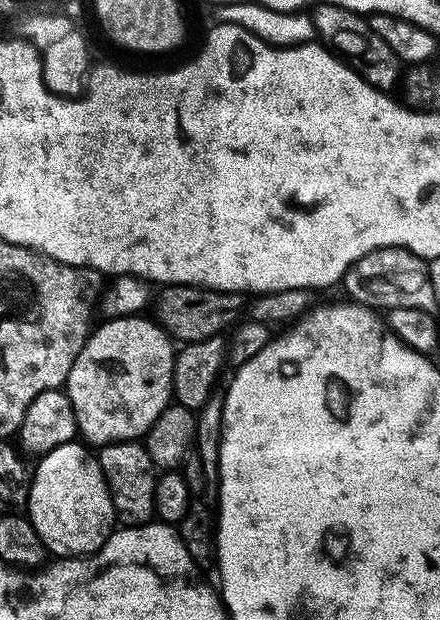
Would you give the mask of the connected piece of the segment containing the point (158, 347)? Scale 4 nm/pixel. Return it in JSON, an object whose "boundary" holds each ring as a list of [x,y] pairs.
{"boundary":[[[135,314],[105,319],[105,324],[101,328],[99,325],[89,335],[70,370],[66,391],[74,406],[79,435],[85,436],[83,439],[89,445],[103,446],[119,444],[121,441],[139,441],[150,430],[158,414],[162,414],[162,410],[168,407],[173,399],[174,341],[155,319],[143,320],[141,316]]]}

